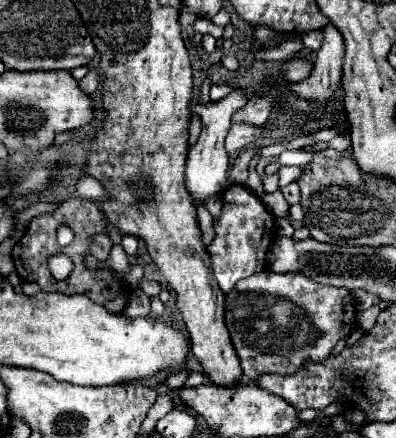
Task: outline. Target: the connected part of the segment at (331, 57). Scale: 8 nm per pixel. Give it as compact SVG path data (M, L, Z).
M334 24L322 28L322 34L324 40L318 50L318 58L312 68L312 74L306 80L290 86L294 94L318 102L326 102L334 96L340 84L342 60L344 60L344 40L342 34L334 28Z

